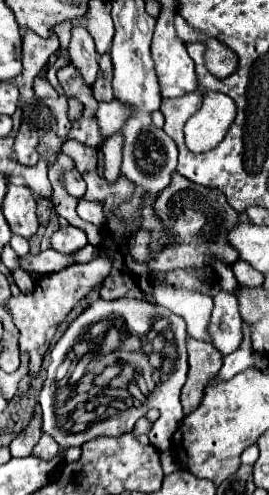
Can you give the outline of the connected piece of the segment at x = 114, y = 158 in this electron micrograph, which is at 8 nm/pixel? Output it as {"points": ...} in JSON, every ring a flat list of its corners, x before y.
{"points":[[115,133,103,147,103,155,105,155,105,179,109,179,111,183,117,181,119,177,119,167,121,167,121,133]]}

